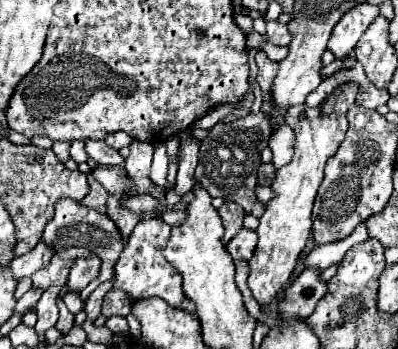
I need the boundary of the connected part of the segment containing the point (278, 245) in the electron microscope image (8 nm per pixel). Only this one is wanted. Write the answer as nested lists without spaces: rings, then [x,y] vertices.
[[[353,81],[341,87],[343,87],[343,93],[337,97],[335,111],[331,115],[321,117],[319,107],[293,105],[289,107],[289,113],[285,117],[285,123],[295,131],[295,137],[297,137],[295,153],[291,163],[277,169],[275,181],[271,185],[275,191],[275,197],[267,203],[267,209],[263,217],[259,219],[261,221],[257,227],[259,243],[253,251],[253,257],[249,259],[251,271],[249,271],[247,285],[259,305],[269,305],[283,293],[297,265],[297,259],[311,235],[311,209],[313,209],[317,189],[323,181],[323,169],[327,159],[333,157],[339,143],[345,139],[345,133],[349,129],[347,109],[355,103],[355,97],[359,91]]]

